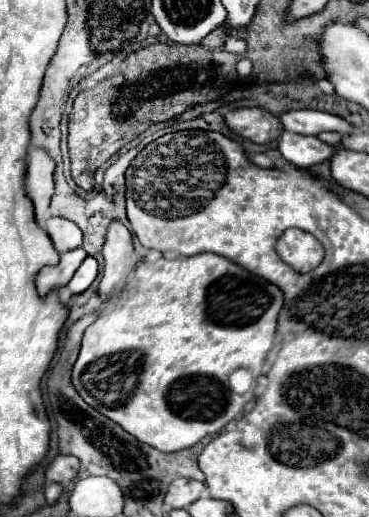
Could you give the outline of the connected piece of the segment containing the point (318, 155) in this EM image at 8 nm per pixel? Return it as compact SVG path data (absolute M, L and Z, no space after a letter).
M295 133L281 135L279 151L289 163L293 163L299 169L309 169L317 163L323 163L333 153L333 149L329 145L321 143L317 137L295 135Z

